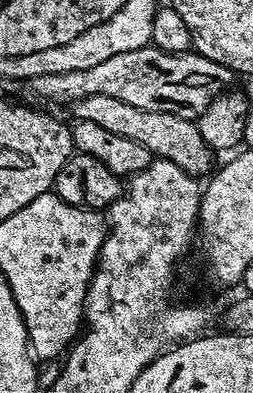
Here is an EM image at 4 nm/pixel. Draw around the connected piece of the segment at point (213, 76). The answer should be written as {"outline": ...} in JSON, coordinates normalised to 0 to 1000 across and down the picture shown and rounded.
{"outline":[[[585,117],[451,137],[391,168],[324,183],[138,196],[95,206],[91,224],[130,244],[182,244],[194,254],[225,254],[237,244],[261,244],[277,260],[300,260],[328,244],[470,249],[470,260],[502,260],[502,270],[534,270],[569,285],[656,285],[727,305],[775,308],[826,257],[877,242],[905,191],[913,183],[893,165],[834,155],[767,127],[648,132]]]}

